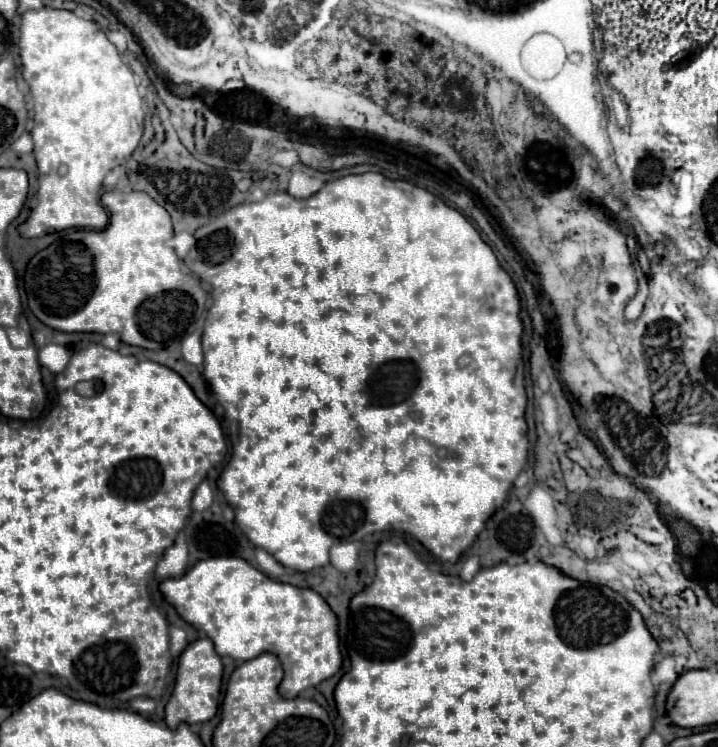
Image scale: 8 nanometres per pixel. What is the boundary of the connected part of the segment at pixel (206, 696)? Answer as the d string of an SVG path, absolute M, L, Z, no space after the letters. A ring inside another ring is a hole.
M199 638L199 640L191 642L179 656L175 688L165 706L165 724L171 730L175 730L181 722L199 724L199 722L211 720L219 708L221 676L223 676L223 664L221 664L219 654L213 648L213 642L209 638Z

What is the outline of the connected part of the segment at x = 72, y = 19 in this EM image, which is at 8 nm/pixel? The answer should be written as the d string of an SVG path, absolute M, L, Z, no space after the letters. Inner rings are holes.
M27 10L21 16L19 30L21 76L29 84L33 100L33 154L37 160L39 174L45 176L45 180L41 180L41 194L37 196L37 206L19 226L19 234L23 238L35 238L65 228L105 228L109 217L99 200L101 182L111 168L119 166L127 156L133 154L143 134L143 100L139 96L133 72L121 60L117 48L107 40L99 24L77 18L69 10ZM63 164L65 180L61 176L55 176ZM49 174L53 174L53 180L47 178Z

